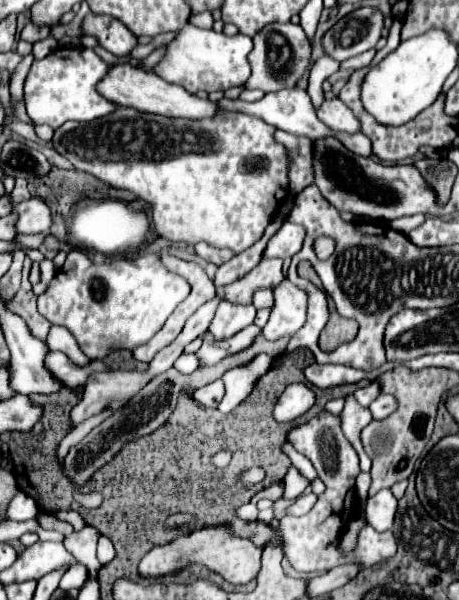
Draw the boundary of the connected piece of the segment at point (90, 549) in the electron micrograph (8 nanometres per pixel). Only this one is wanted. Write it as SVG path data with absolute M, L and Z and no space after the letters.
M85 525L81 531L73 531L63 541L65 547L75 555L75 559L79 559L89 569L89 577L93 579L97 577L97 571L101 569L101 563L95 559L97 539L99 539L99 531L95 527Z

